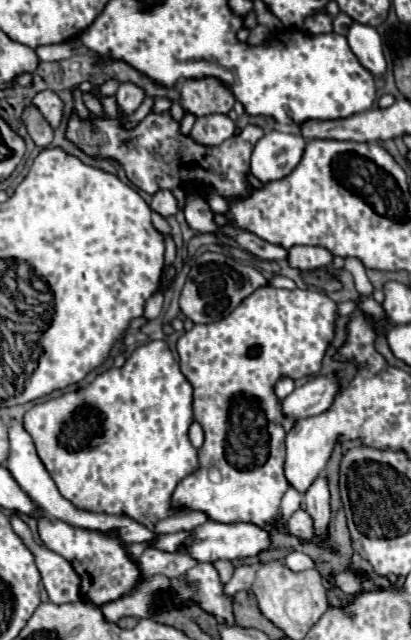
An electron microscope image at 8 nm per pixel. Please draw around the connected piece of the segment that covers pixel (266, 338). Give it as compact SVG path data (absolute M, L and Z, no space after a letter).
M262 286L258 290L254 290L254 294L250 294L248 298L244 298L240 302L240 306L226 318L212 322L212 324L194 324L194 328L186 334L180 336L178 340L178 356L180 356L180 368L182 374L190 380L192 388L194 388L194 402L192 402L192 410L194 410L194 418L196 422L200 422L200 426L204 428L204 444L198 450L198 460L200 460L200 468L196 472L192 472L190 476L186 476L176 492L174 492L174 506L176 508L190 508L190 510L202 510L206 512L212 520L216 522L254 522L258 526L270 524L274 520L274 516L280 514L280 500L288 488L288 480L284 476L284 428L282 428L282 412L280 412L280 402L274 396L274 384L282 378L282 376L290 376L290 378L302 378L302 376L310 376L316 374L320 370L320 362L322 356L326 352L326 346L330 342L330 338L334 336L334 320L336 320L336 302L332 302L326 294L314 292L314 290L284 290L284 288L274 288L274 286Z

